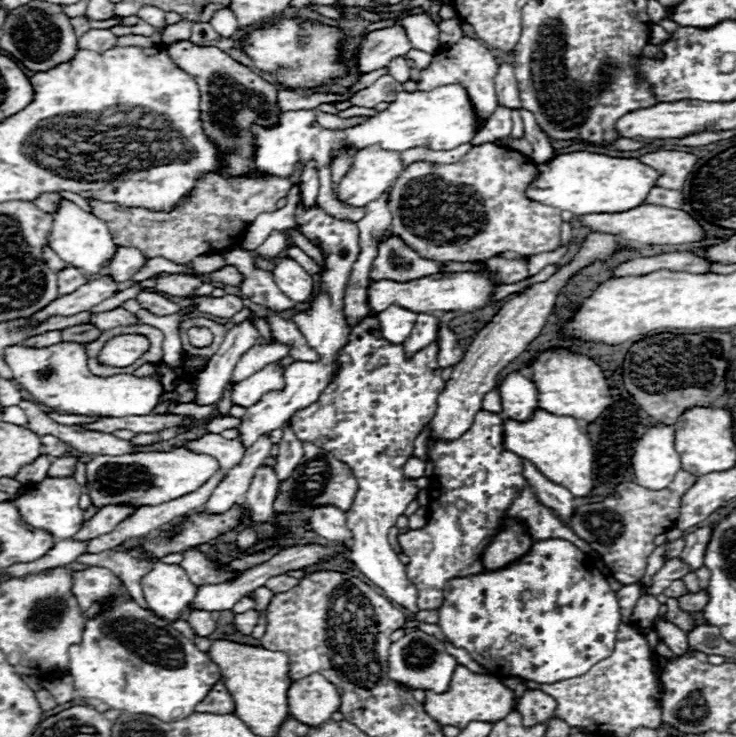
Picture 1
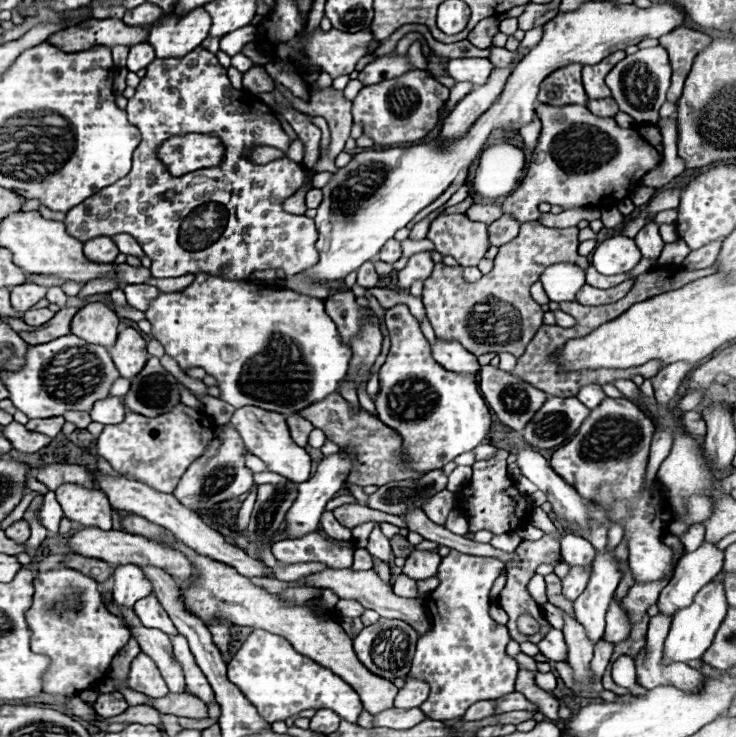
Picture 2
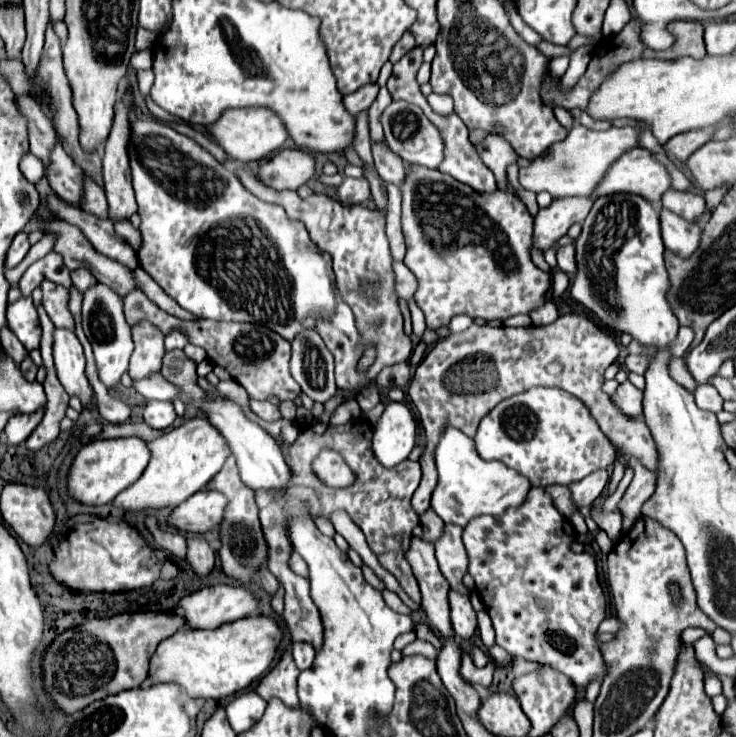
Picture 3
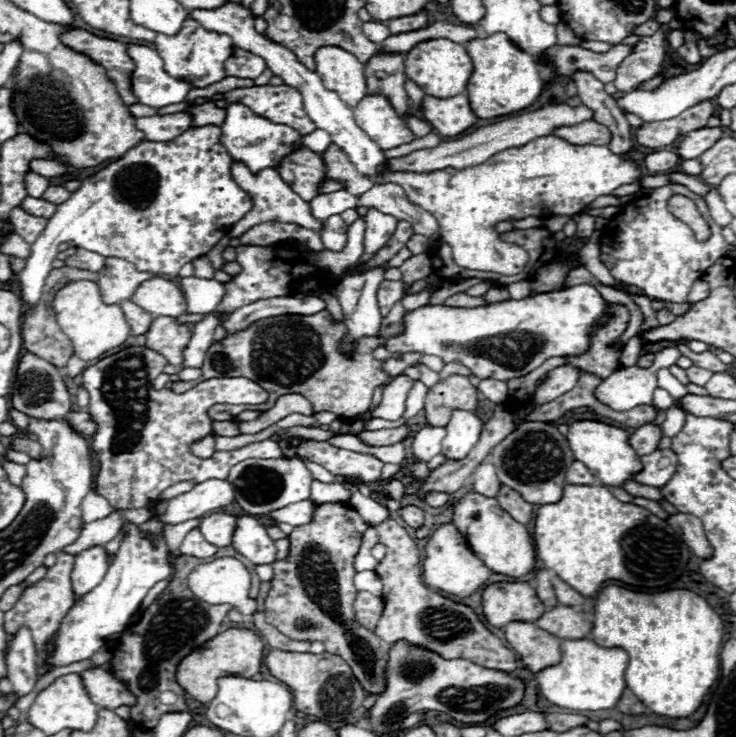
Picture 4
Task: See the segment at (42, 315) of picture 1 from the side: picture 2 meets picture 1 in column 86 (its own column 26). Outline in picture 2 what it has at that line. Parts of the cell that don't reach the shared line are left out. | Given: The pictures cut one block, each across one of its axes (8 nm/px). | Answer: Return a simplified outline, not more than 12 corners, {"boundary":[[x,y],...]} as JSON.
{"boundary":[[38,284],[12,288],[12,306],[20,312],[30,310],[46,298]]}

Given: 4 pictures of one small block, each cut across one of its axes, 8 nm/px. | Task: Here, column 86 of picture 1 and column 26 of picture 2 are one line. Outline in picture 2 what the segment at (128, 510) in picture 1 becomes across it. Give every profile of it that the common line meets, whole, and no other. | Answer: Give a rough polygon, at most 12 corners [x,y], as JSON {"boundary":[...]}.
{"boundary":[[26,520],[6,528],[6,536],[20,542],[30,538]]}

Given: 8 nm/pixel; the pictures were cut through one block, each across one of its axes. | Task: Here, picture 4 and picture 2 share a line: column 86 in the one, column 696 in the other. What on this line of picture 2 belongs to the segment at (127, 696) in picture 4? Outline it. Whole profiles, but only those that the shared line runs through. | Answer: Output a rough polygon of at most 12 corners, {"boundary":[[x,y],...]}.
{"boundary":[[672,616],[650,620],[636,678],[646,690],[700,692],[706,678],[688,664],[662,664]]}

